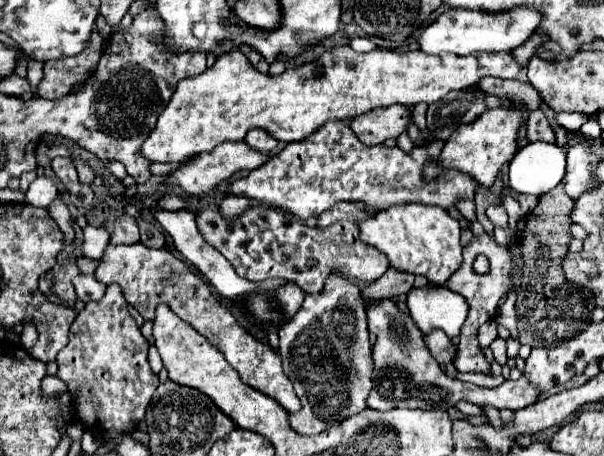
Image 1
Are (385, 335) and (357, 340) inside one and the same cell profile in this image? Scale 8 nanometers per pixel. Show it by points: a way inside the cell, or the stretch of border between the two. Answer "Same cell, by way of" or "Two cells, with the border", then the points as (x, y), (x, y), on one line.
Two cells, with the border (365, 306), (369, 334)

